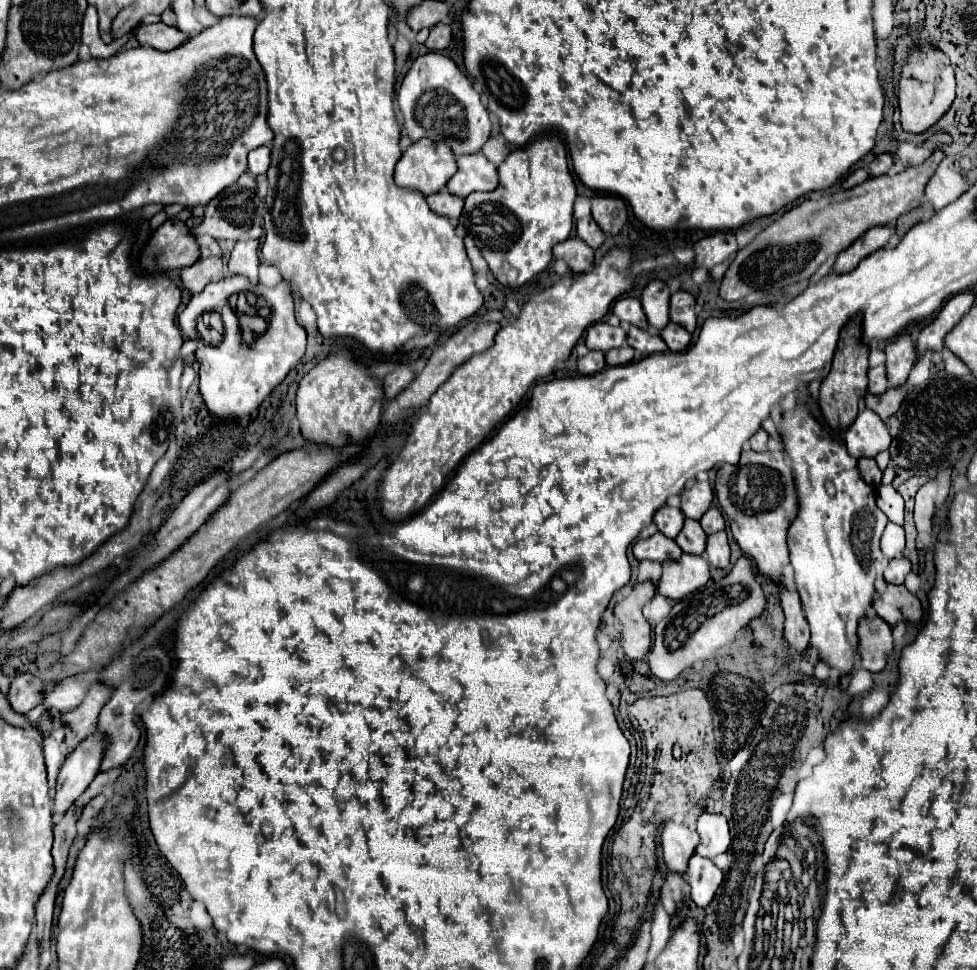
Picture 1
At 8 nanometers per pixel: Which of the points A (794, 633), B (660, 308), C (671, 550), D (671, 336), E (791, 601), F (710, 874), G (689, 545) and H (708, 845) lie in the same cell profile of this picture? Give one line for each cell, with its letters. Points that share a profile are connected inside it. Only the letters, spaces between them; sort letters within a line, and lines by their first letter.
A E
B
C
D
F
G
H

